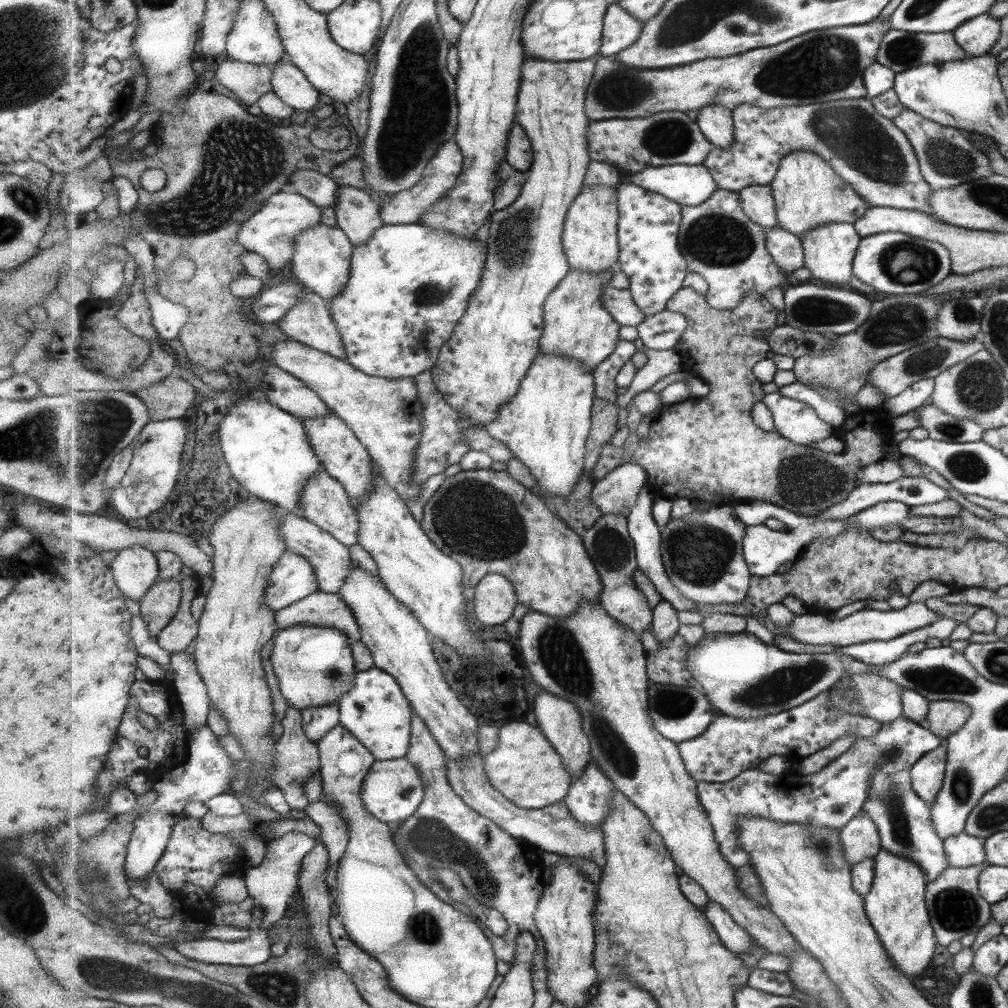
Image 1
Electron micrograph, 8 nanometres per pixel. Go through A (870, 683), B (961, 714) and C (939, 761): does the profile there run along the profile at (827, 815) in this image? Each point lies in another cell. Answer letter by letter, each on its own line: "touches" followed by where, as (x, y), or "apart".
A: touches (892, 720)
B: touches (932, 732)
C: touches (924, 754)

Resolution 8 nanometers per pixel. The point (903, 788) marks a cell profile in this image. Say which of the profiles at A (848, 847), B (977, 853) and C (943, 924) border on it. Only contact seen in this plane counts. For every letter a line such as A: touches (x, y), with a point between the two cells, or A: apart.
A: touches (874, 826)
B: touches (944, 853)
C: touches (937, 874)

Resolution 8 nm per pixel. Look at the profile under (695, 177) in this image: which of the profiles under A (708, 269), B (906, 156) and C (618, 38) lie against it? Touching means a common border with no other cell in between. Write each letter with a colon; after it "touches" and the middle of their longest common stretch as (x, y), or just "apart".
A: touches (703, 202)
B: touches (712, 175)
C: apart

